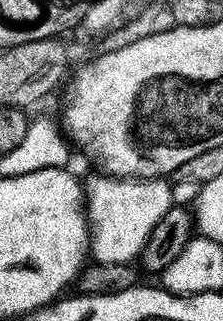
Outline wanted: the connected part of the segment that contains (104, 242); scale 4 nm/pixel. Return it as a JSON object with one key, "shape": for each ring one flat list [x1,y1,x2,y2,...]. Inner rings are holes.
{"shape":[[94,173,84,183,84,206,90,229,88,255,95,263,134,263,156,221,168,213,175,202,165,178,117,179,115,175]]}

